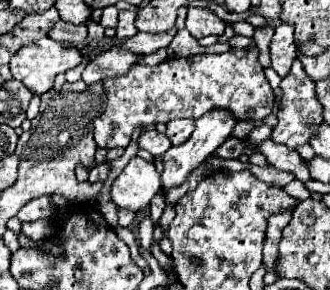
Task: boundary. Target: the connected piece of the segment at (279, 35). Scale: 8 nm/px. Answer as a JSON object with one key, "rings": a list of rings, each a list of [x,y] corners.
{"rings":[[[278,23],[274,29],[274,37],[270,41],[270,59],[272,59],[272,69],[280,75],[286,77],[292,61],[296,59],[296,43],[294,43],[294,27],[286,23]]]}

